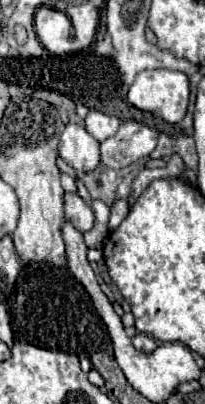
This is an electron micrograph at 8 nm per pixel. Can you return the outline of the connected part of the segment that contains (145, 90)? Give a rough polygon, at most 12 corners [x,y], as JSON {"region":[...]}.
{"region":[[143,70],[127,100],[175,124],[187,112],[183,72]]}

